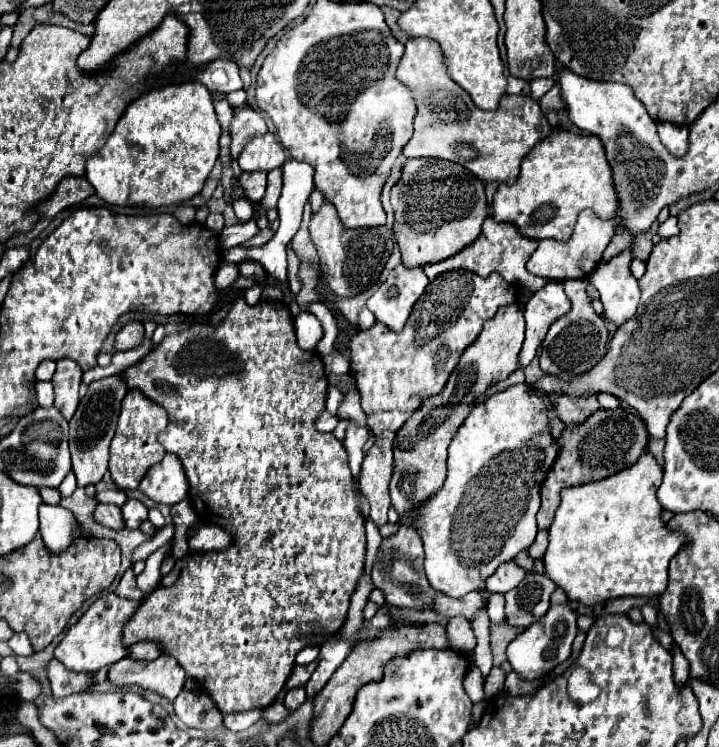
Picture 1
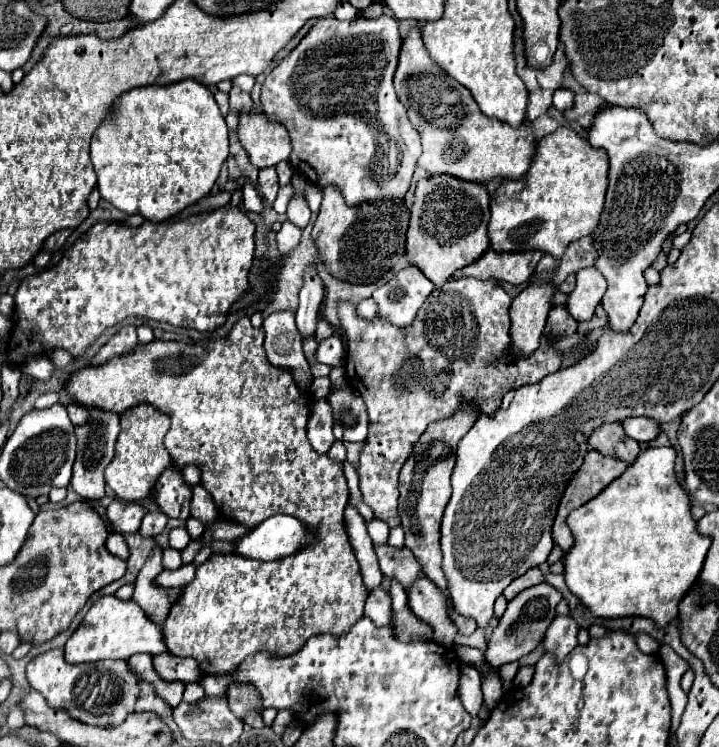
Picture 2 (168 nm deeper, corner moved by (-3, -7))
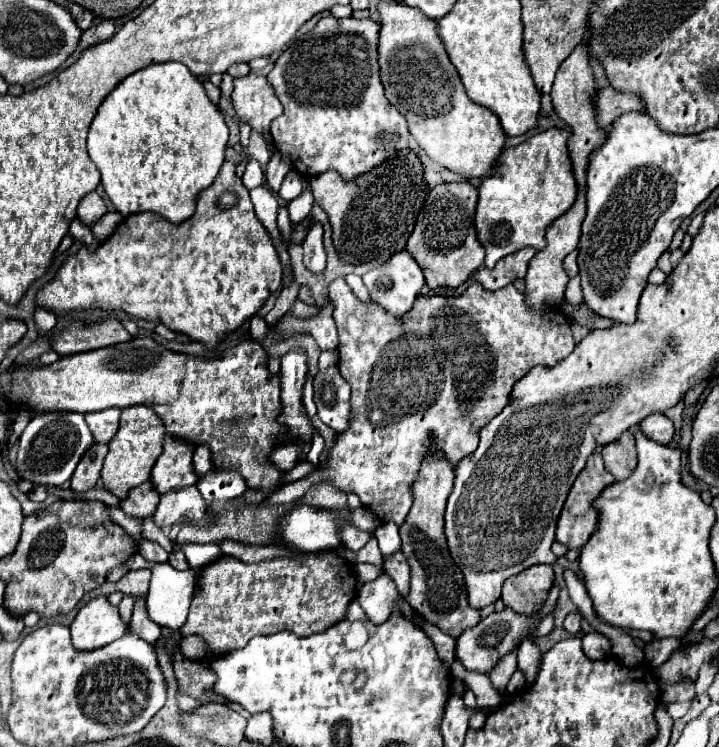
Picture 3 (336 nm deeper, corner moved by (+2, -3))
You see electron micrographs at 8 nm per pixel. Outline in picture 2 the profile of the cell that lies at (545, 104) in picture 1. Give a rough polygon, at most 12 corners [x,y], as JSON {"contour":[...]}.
{"contour":[[583,92],[575,106],[563,112],[567,122],[589,130],[597,112],[609,104],[601,96]]}

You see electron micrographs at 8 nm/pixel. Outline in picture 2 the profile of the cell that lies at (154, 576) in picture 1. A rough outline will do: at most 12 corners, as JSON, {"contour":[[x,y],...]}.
{"contour":[[99,598],[65,644],[71,664],[167,652],[133,602]]}

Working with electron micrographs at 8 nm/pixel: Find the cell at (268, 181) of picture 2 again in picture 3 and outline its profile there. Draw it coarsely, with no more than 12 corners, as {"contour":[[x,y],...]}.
{"contour":[[274,152],[264,176],[274,194],[280,190],[290,162]]}

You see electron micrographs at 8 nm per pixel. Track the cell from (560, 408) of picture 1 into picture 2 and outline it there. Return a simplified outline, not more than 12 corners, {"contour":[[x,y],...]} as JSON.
{"contour":[[617,422],[603,424],[589,446],[629,466],[641,452]]}

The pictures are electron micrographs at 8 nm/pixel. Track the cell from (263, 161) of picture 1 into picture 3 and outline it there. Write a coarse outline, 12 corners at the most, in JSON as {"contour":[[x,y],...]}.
{"contour":[[264,76],[234,80],[240,122],[268,134],[282,104]]}

